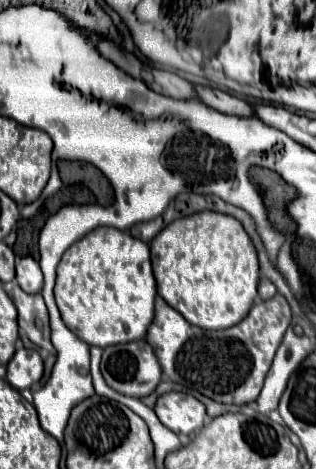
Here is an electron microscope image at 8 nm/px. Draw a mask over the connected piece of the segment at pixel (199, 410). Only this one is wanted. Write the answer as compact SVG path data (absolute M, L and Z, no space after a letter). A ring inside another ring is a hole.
M168 392L158 396L154 412L166 428L176 434L194 434L204 426L206 408L190 394Z

